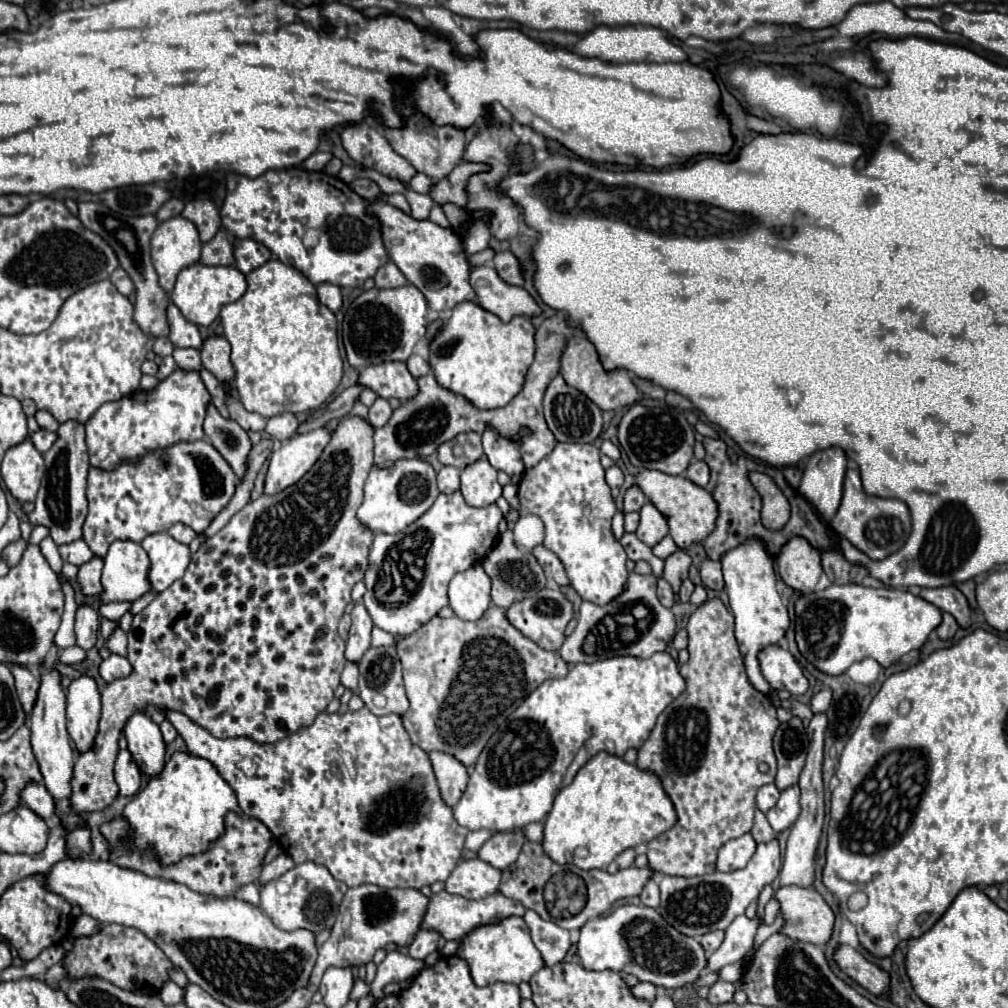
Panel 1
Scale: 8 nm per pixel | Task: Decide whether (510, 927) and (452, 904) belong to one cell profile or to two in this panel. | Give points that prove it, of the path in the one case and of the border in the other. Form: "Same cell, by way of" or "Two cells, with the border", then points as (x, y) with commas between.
Two cells, with the border (461, 941), (469, 932), (472, 932), (479, 926), (499, 923), (511, 916), (524, 917)

